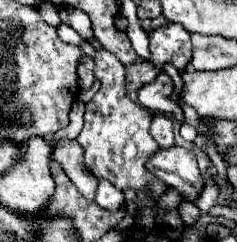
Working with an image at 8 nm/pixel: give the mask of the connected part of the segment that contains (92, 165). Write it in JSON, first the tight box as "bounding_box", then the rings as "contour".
{"bounding_box":[77,49,169,201],"contour":[[[105,49],[95,51],[95,77],[101,81],[101,89],[87,103],[85,111],[85,127],[79,133],[77,141],[85,149],[85,163],[95,177],[107,179],[117,189],[133,189],[133,191],[149,191],[149,195],[159,201],[159,197],[169,189],[167,183],[157,179],[147,171],[147,159],[159,149],[157,141],[149,133],[149,125],[153,115],[143,109],[139,103],[131,101],[125,93],[125,67],[123,63]]]}

